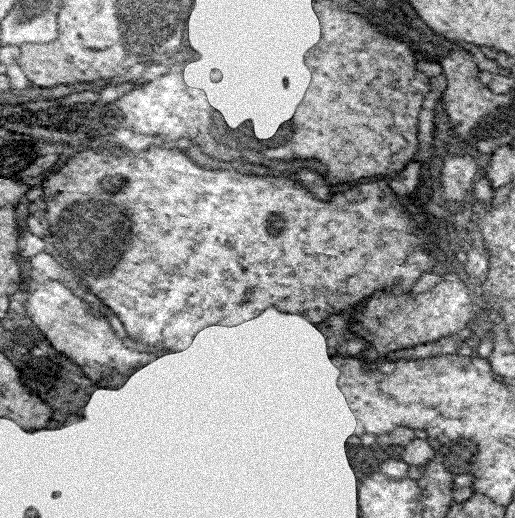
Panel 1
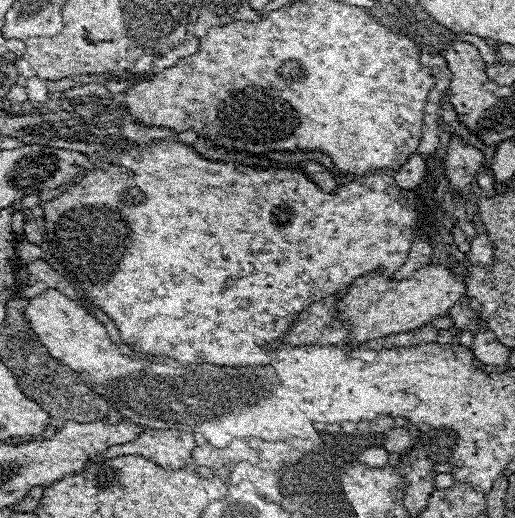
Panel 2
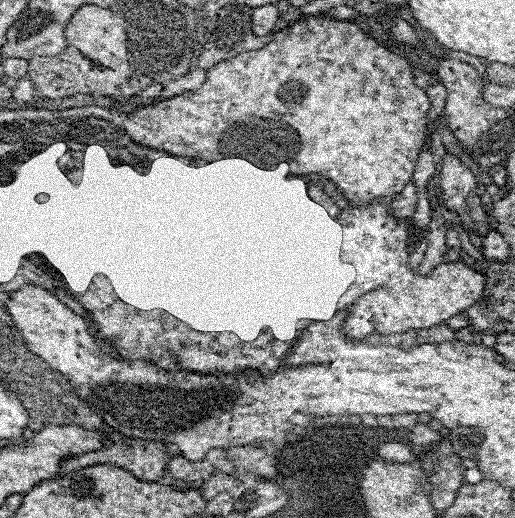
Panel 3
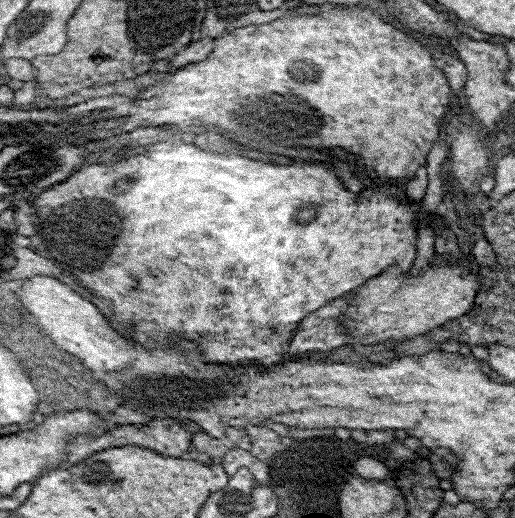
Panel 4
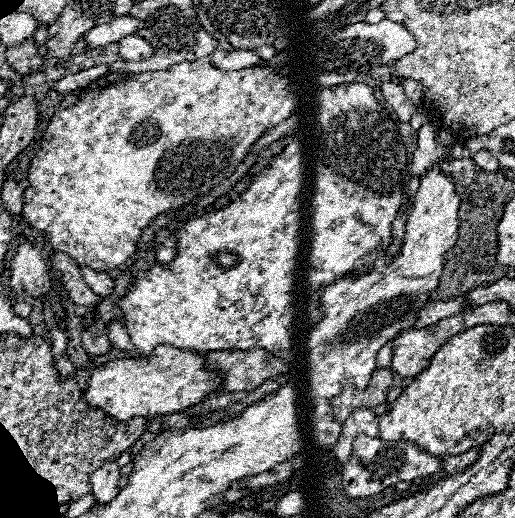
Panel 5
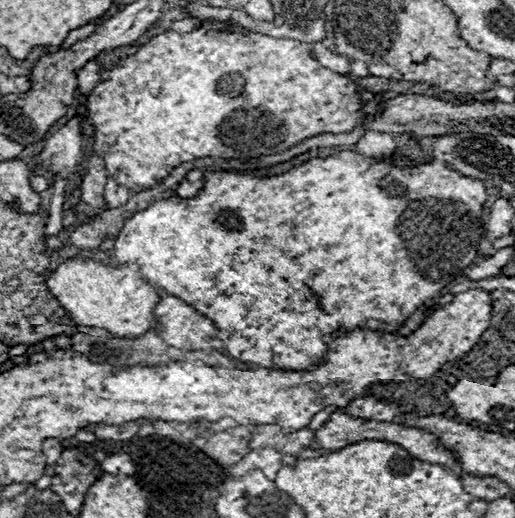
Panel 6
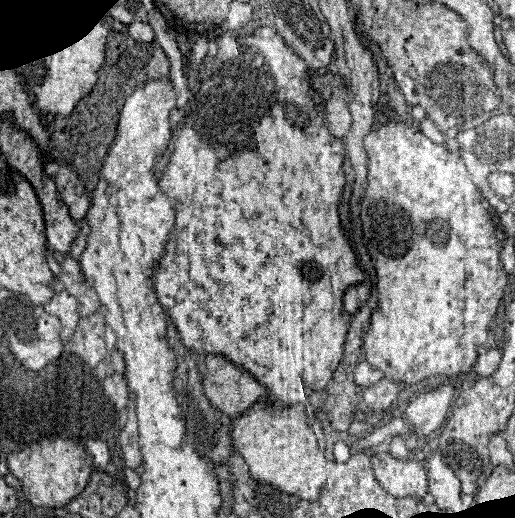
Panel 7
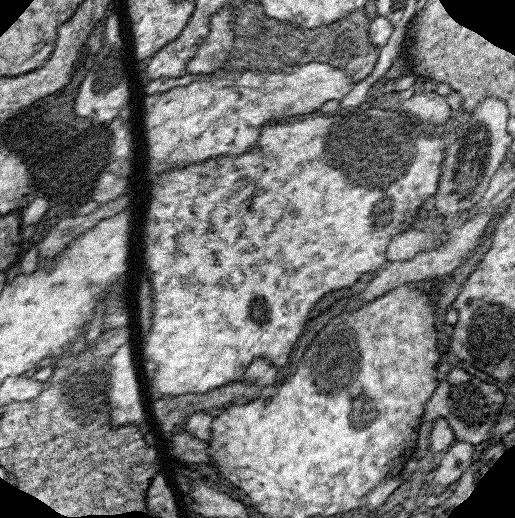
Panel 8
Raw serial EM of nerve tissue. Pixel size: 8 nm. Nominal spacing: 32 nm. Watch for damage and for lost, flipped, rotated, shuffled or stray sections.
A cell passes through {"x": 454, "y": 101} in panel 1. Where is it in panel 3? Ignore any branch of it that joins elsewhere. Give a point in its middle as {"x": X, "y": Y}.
{"x": 491, "y": 136}

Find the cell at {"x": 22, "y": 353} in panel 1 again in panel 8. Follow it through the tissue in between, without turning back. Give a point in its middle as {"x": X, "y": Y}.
{"x": 263, "y": 44}

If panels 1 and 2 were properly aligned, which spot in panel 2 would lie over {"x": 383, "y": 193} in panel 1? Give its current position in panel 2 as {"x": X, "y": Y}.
{"x": 388, "y": 186}

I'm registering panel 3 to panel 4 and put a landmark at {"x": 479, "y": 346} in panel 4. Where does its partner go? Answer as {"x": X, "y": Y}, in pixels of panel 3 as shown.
{"x": 489, "y": 335}

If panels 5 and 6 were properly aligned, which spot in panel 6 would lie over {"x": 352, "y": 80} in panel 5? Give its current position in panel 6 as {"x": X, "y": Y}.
{"x": 482, "y": 180}

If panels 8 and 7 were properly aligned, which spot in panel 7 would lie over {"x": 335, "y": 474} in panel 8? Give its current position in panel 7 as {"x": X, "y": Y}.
{"x": 465, "y": 282}

